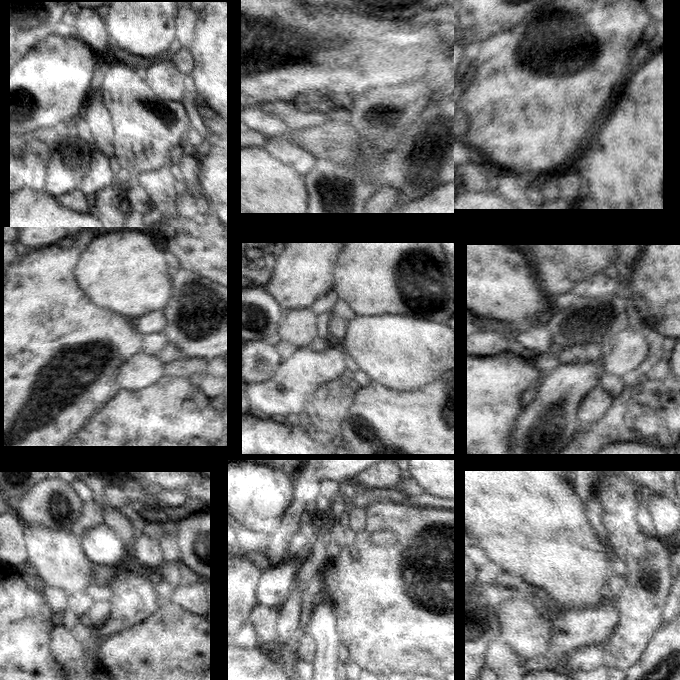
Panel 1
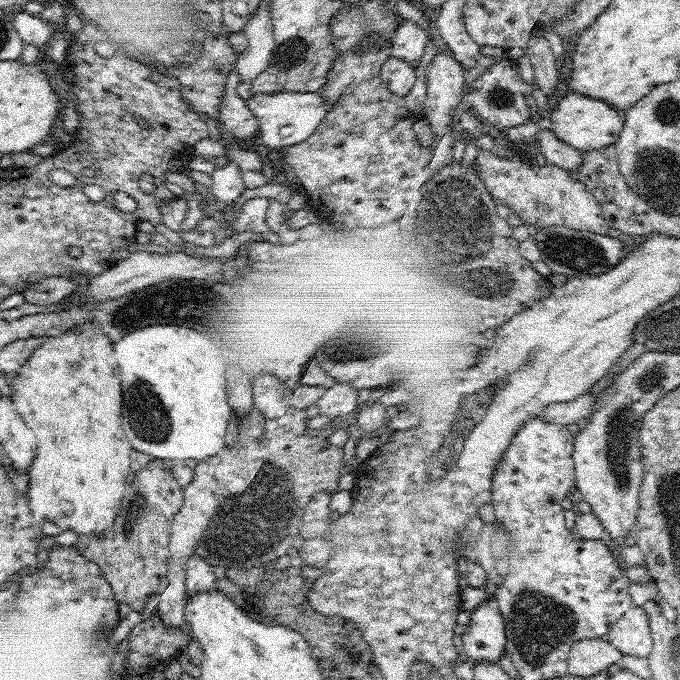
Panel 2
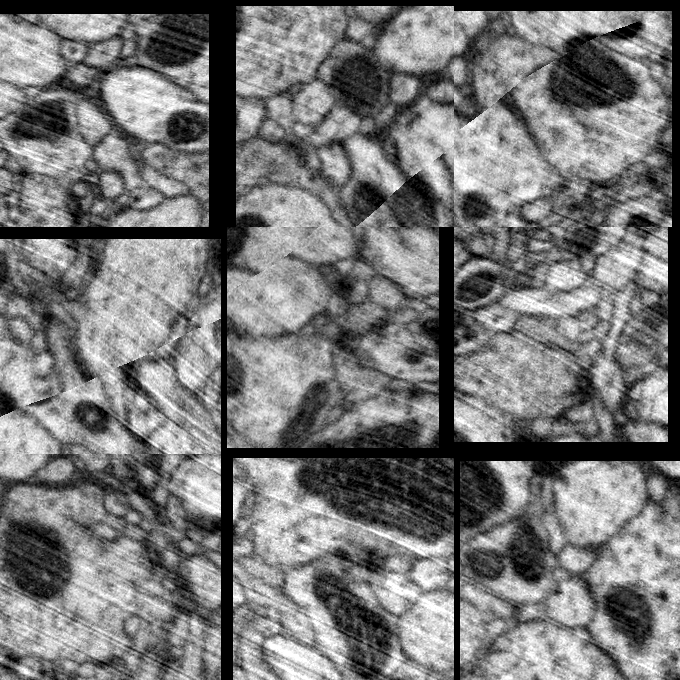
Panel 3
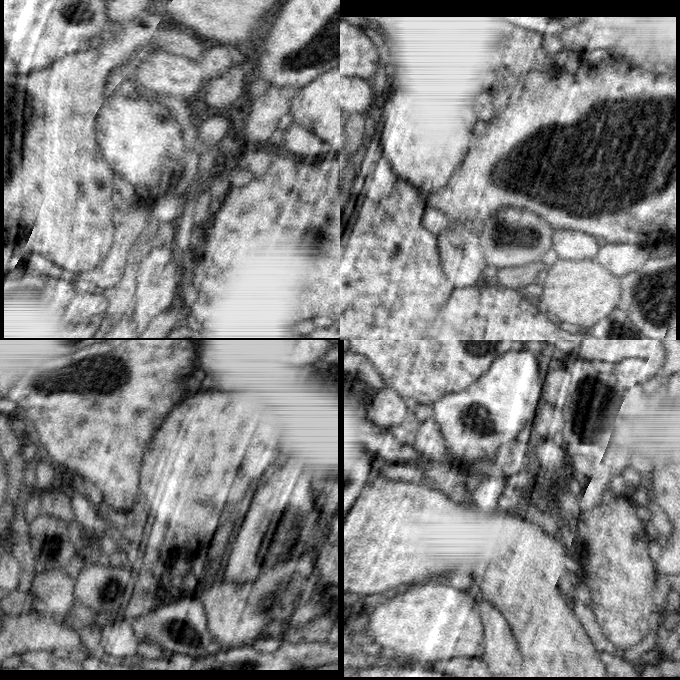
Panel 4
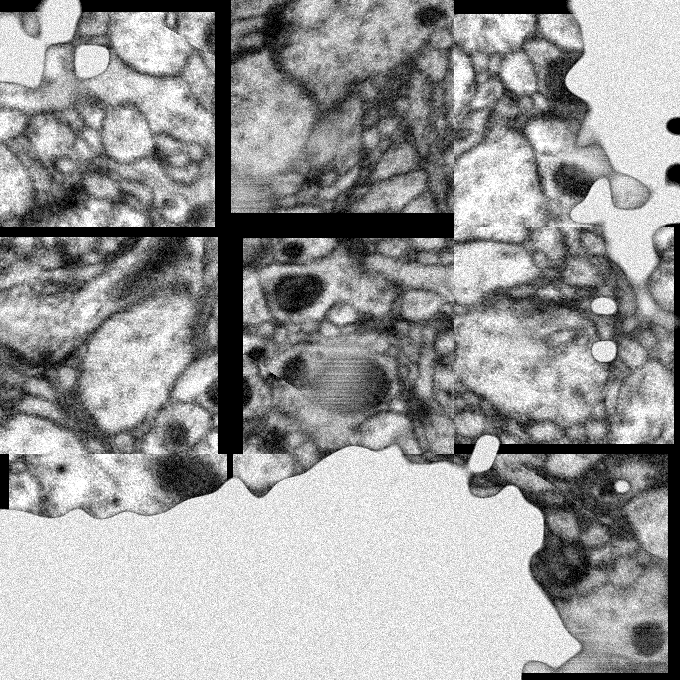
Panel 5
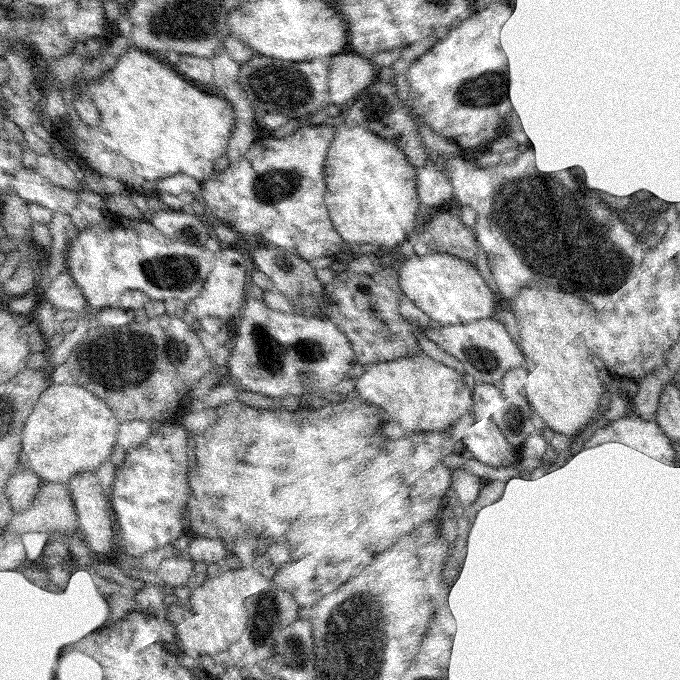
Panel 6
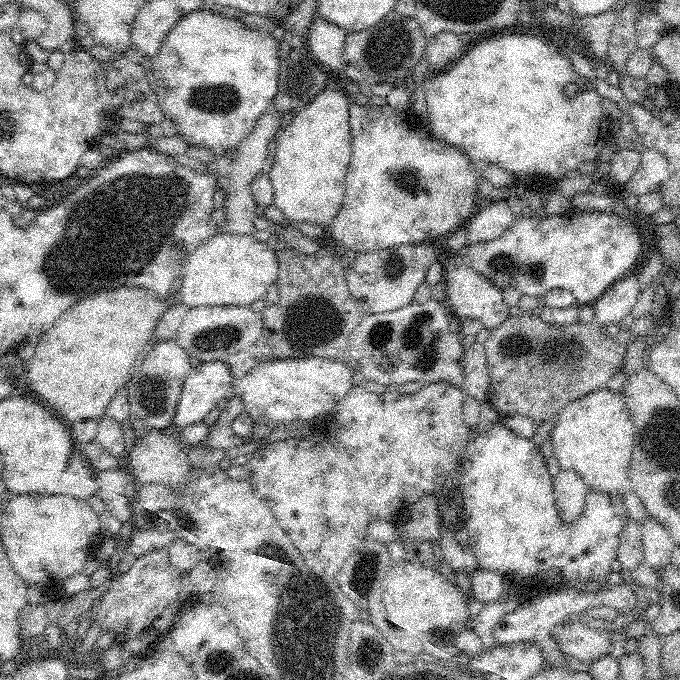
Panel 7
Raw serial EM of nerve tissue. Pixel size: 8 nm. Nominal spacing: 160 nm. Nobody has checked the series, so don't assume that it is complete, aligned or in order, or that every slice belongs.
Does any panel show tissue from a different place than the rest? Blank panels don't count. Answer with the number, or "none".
2

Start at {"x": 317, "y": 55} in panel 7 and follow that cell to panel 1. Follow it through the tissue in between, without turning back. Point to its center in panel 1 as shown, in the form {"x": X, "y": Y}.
{"x": 623, "y": 350}

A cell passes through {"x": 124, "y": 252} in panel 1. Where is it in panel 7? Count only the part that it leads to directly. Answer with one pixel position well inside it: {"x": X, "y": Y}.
{"x": 596, "y": 436}

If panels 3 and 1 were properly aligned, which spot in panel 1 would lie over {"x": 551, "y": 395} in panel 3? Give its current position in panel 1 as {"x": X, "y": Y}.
{"x": 114, "y": 666}

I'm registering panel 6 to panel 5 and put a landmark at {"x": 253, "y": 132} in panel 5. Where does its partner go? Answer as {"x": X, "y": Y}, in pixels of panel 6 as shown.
{"x": 181, "y": 146}

